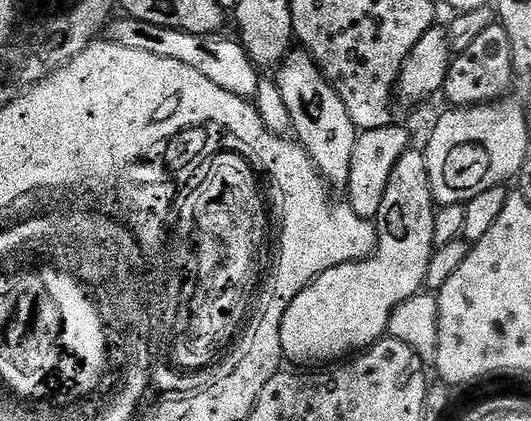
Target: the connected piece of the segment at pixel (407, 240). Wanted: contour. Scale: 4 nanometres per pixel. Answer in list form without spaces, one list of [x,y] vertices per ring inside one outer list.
[[[408,149],[399,158],[397,165],[393,165],[389,185],[385,185],[385,197],[381,201],[381,209],[375,214],[373,220],[376,233],[373,254],[368,259],[337,265],[321,273],[321,277],[317,277],[314,283],[309,284],[301,293],[297,293],[289,309],[285,309],[285,317],[281,321],[281,349],[283,358],[288,364],[327,363],[323,365],[331,365],[352,353],[362,352],[387,335],[387,326],[392,313],[402,303],[412,302],[422,292],[419,290],[424,290],[429,273],[429,261],[436,249],[434,217],[437,204],[431,195],[426,154],[422,150],[415,150]]]

